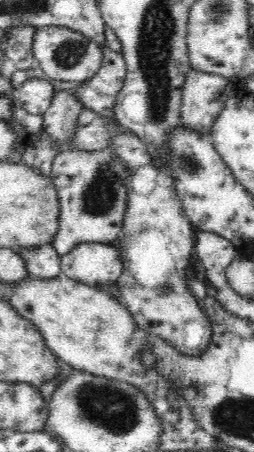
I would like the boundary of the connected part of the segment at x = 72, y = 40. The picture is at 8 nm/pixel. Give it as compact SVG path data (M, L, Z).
M65 26L37 28L33 39L33 55L50 78L73 82L74 85L89 81L103 64L102 47L86 39L81 32Z

